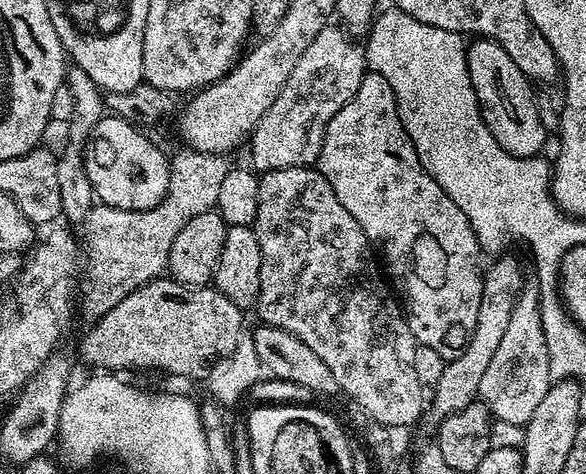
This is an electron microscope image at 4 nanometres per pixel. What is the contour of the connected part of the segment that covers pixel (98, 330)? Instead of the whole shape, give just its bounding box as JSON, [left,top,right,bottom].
[81,276,243,379]

